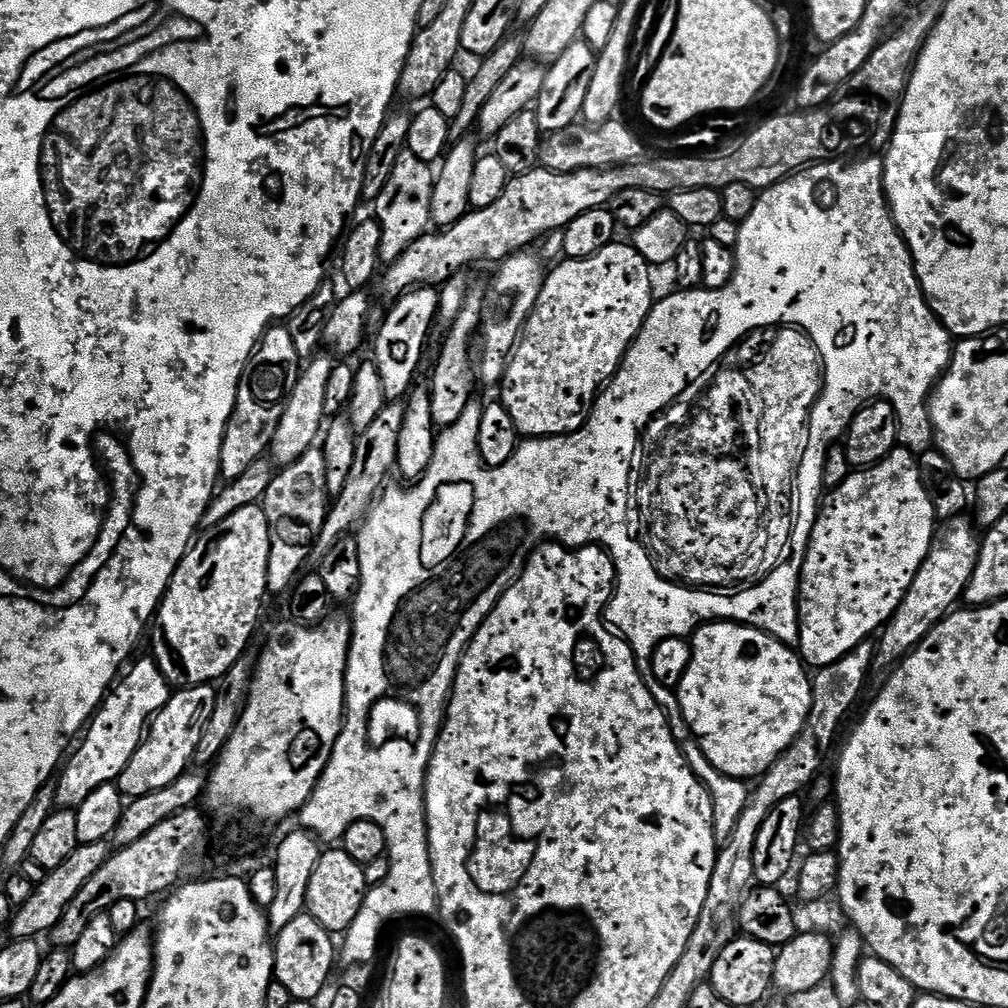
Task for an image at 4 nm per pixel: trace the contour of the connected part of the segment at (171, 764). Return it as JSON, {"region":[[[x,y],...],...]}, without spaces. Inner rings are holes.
{"region":[[[193,684],[181,687],[169,695],[166,706],[150,721],[143,742],[134,750],[134,758],[122,770],[118,781],[119,792],[124,798],[135,798],[162,790],[189,771],[192,755],[200,748],[204,727],[216,712],[216,692],[212,684]]]}

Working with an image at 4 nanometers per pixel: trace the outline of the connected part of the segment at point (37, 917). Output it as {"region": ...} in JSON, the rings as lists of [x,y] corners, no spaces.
{"region":[[[105,841],[78,844],[77,848],[60,866],[49,871],[44,881],[37,883],[32,889],[30,898],[15,909],[10,923],[12,940],[36,940],[40,936],[47,937],[58,924],[58,918],[66,914],[66,906],[74,902],[78,890],[94,878],[94,874],[102,867],[110,855],[110,848]]]}

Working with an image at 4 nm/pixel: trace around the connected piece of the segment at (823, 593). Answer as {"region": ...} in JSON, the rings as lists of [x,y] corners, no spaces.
{"region":[[[897,446],[886,459],[878,462],[872,468],[853,471],[852,475],[846,478],[846,482],[842,482],[842,486],[831,489],[827,493],[826,499],[819,505],[816,525],[812,527],[812,537],[808,539],[808,549],[804,555],[804,565],[800,571],[800,642],[798,655],[809,669],[825,668],[834,662],[838,662],[838,658],[842,658],[842,654],[850,654],[850,650],[854,650],[854,646],[858,646],[863,640],[869,639],[873,634],[879,633],[883,629],[884,625],[888,623],[888,619],[894,614],[894,610],[898,610],[906,590],[910,590],[910,582],[914,582],[914,574],[918,574],[918,570],[930,550],[932,534],[937,527],[938,521],[934,514],[934,506],[932,500],[928,497],[928,489],[924,487],[917,457],[903,446]]]}

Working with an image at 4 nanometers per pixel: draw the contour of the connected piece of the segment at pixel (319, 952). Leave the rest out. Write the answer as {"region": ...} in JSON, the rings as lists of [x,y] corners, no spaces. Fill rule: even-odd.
{"region":[[[307,914],[294,918],[290,926],[275,933],[274,980],[275,983],[286,986],[286,990],[290,990],[293,1000],[315,1002],[320,991],[327,986],[328,979],[332,976],[332,967],[336,964],[336,948],[332,945],[332,940],[333,933],[327,932],[313,916]]]}

